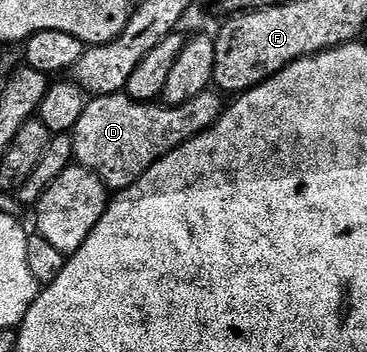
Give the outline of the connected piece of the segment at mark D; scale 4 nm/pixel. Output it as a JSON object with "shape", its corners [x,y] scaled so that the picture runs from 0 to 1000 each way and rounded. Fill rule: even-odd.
{"shape":[[[594,259],[537,267],[526,290],[447,301],[433,290],[381,290],[335,261],[240,281],[232,313],[193,386],[202,463],[275,503],[302,540],[362,528],[441,449],[515,403],[537,381],[583,364],[613,315],[610,276]]]}

